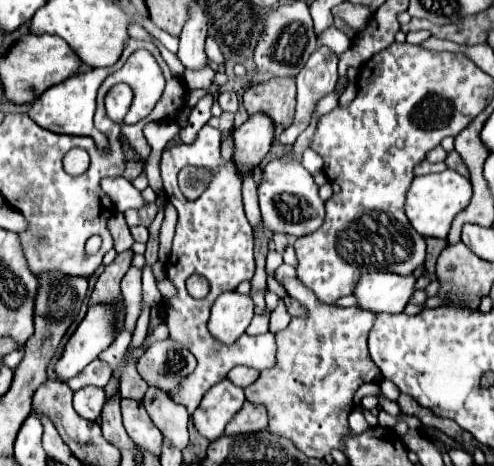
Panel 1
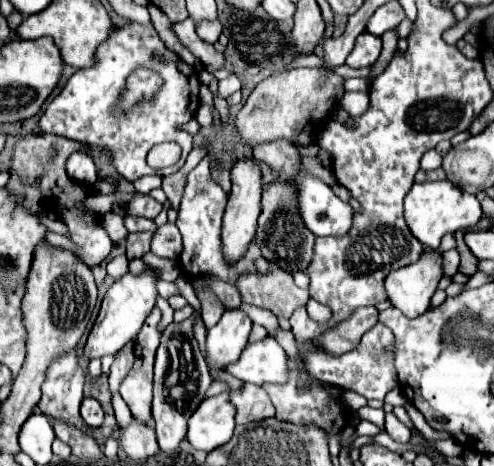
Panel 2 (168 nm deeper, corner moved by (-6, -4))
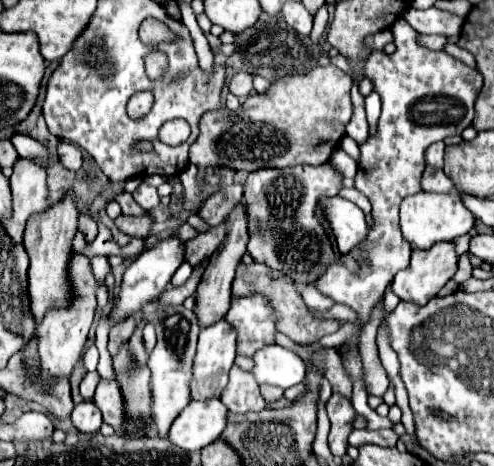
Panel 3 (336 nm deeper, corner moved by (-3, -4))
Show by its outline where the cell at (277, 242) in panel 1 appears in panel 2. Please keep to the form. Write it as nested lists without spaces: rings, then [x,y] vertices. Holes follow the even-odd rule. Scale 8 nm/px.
[[[276,180],[264,190],[262,194],[262,214],[258,218],[258,230],[256,230],[258,242],[262,244],[262,256],[280,266],[282,270],[306,270],[306,264],[312,260],[312,248],[314,248],[314,234],[302,224],[302,218],[298,216],[298,208],[294,208],[294,192],[286,188],[286,184],[278,184]]]

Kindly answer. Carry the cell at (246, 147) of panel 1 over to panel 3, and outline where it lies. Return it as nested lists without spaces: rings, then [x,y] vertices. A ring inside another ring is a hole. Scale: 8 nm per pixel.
[[[243,202],[227,216],[227,238],[223,242],[223,246],[219,246],[217,254],[213,254],[209,258],[209,264],[205,268],[205,274],[197,286],[197,298],[195,298],[195,316],[199,320],[201,328],[207,328],[219,320],[225,318],[227,310],[229,310],[229,302],[231,302],[231,282],[235,276],[235,268],[241,262],[241,256],[247,252],[247,214],[243,212]]]

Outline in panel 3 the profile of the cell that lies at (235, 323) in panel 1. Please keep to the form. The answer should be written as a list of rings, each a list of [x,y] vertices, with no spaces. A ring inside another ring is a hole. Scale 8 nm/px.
[[[215,322],[209,328],[203,328],[199,334],[197,354],[193,358],[193,376],[191,376],[191,400],[209,400],[219,398],[229,380],[229,370],[235,360],[235,330],[225,322]]]

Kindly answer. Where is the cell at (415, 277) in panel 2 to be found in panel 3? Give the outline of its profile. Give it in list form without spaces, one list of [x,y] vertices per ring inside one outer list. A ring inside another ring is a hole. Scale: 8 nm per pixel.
[[[439,242],[429,250],[413,250],[409,266],[395,274],[391,290],[405,302],[427,304],[427,300],[435,298],[437,292],[453,278],[453,274],[457,272],[457,262],[459,262],[459,256],[455,252],[453,242]]]

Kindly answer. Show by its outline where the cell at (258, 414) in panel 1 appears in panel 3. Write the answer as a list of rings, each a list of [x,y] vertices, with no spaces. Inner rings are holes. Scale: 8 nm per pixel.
[[[239,366],[231,368],[229,384],[221,394],[221,402],[227,406],[227,410],[231,410],[235,414],[259,412],[267,406],[253,374],[241,370]]]

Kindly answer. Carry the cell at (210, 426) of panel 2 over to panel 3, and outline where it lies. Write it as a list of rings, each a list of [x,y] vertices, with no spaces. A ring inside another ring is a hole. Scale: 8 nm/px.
[[[219,398],[189,402],[169,428],[169,442],[183,450],[201,450],[215,442],[227,422],[227,408]]]

